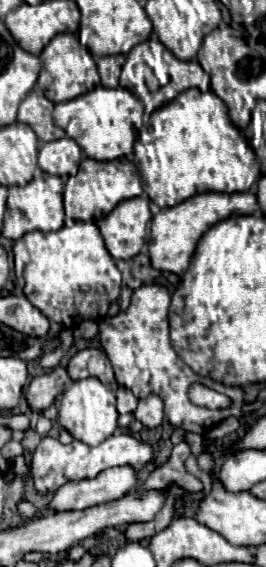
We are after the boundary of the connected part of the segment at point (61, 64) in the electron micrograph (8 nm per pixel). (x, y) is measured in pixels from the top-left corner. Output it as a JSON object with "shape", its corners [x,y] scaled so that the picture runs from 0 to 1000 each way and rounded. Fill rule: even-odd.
{"shape":[[[218,60],[218,63],[203,63],[188,71],[188,78],[158,88],[150,106],[158,106],[158,127],[150,127],[143,155],[203,183],[271,176],[271,173],[286,173],[286,169],[301,169],[301,166],[316,166],[316,162],[331,162],[331,159],[346,159],[346,155],[361,155],[380,148],[353,102],[301,78],[286,60]]]}

